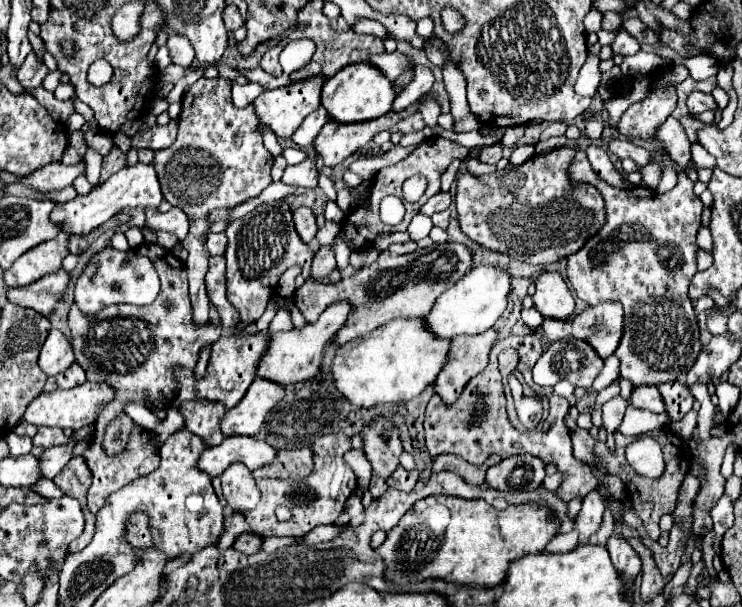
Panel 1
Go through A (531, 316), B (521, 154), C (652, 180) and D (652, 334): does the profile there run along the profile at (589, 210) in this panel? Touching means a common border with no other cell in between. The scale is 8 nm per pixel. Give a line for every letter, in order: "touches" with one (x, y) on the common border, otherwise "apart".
A: apart
B: touches (521, 163)
C: apart
D: touches (599, 193)

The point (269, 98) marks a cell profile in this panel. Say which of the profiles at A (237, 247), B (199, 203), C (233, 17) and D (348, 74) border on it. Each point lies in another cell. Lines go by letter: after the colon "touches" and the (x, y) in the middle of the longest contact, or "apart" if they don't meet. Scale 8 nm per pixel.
A: apart
B: touches (256, 117)
C: apart
D: touches (320, 92)

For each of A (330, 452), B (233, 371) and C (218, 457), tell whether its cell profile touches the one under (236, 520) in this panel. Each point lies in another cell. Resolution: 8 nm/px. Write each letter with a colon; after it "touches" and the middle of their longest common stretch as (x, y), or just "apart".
A: touches (246, 521)
B: apart
C: apart

